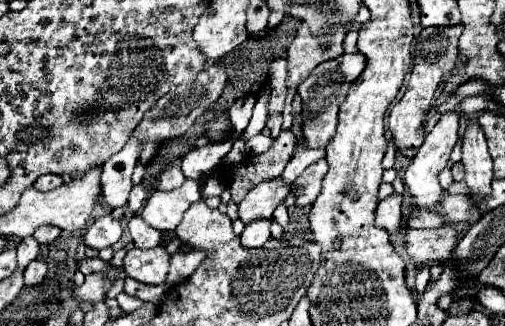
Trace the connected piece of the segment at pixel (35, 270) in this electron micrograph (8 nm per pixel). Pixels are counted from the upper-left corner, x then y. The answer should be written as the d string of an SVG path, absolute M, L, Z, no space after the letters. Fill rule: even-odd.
M32 260L24 270L24 282L26 282L26 286L42 284L46 274L48 274L48 264L44 260Z

